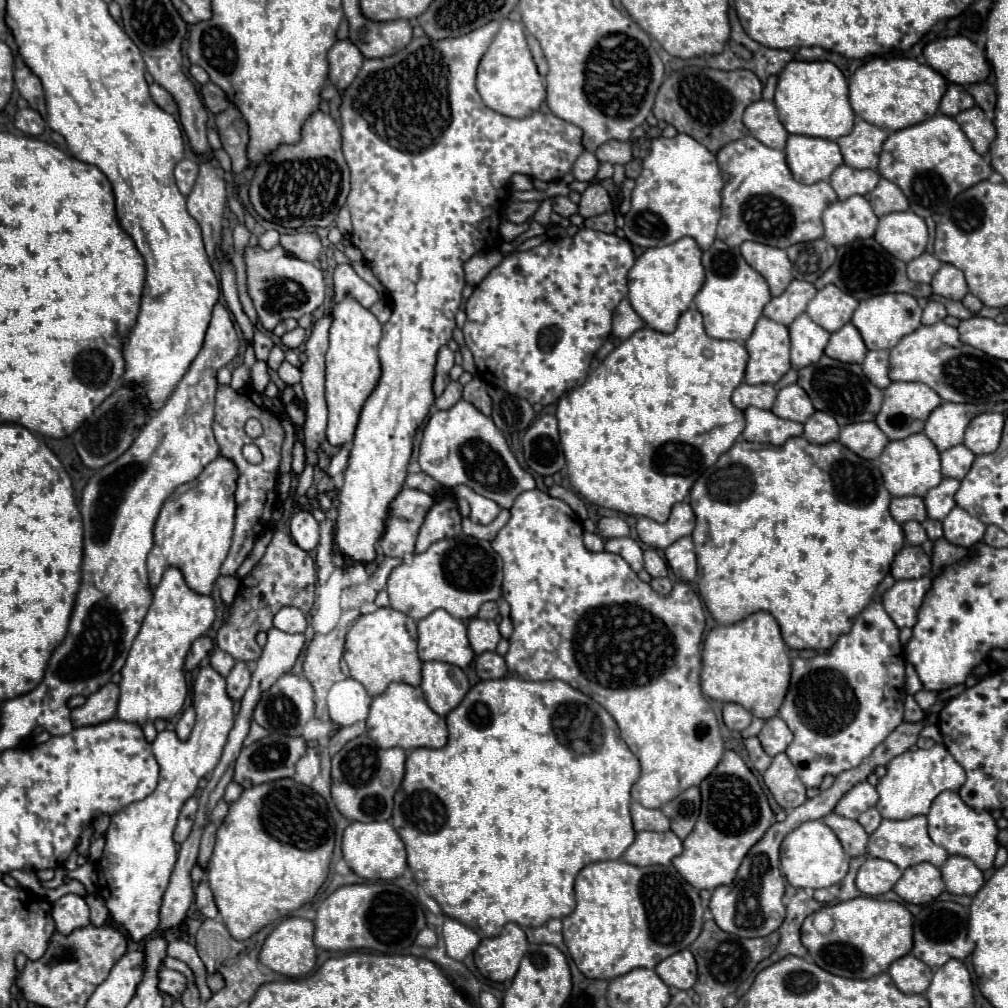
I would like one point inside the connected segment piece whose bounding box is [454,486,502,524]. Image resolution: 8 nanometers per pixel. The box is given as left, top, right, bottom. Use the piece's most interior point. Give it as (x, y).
(484, 511)

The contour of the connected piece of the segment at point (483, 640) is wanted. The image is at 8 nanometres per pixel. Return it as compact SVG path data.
M472 618L468 624L468 640L470 646L476 654L488 652L488 650L496 650L496 644L500 640L500 632L498 632L498 624L494 620L480 620L480 618Z

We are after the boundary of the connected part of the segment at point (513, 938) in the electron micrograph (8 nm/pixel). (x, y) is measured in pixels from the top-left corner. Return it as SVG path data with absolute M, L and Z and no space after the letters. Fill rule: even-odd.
M506 924L496 938L484 938L474 952L480 974L494 982L512 980L522 956L528 952L528 940L518 924Z

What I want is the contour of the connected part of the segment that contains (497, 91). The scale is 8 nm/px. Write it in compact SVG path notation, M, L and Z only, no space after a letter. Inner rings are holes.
M502 20L502 26L498 34L494 36L488 52L482 56L478 66L478 78L476 78L476 90L482 98L482 102L504 116L510 118L524 118L534 114L540 104L546 98L546 88L542 82L542 76L536 70L536 64L532 60L532 54L526 44L524 26L514 20Z

